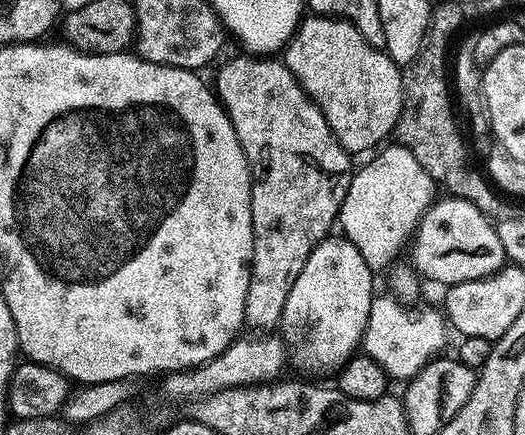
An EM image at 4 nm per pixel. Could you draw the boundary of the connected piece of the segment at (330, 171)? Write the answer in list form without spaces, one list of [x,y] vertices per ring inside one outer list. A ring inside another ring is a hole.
[[[243,56],[230,58],[217,71],[214,92],[228,112],[252,173],[254,247],[244,324],[249,330],[272,331],[280,324],[286,295],[306,267],[310,251],[337,224],[354,164],[283,60]]]

